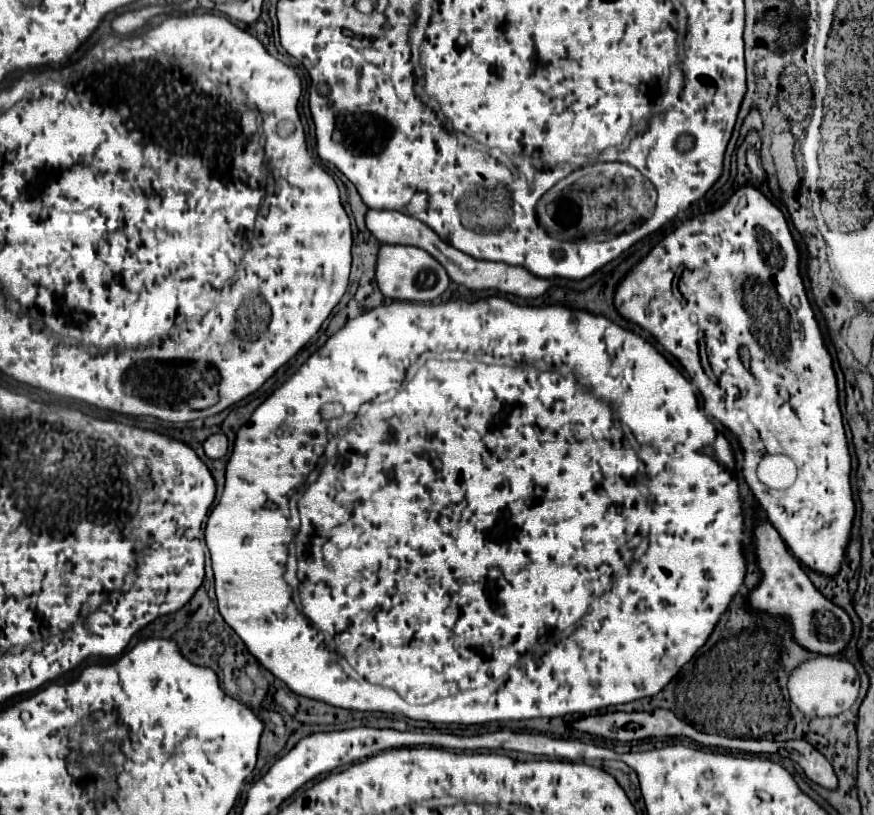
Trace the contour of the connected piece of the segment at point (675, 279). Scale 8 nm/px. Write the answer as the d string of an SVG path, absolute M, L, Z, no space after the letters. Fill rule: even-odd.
M745 185L719 209L701 213L663 237L663 241L617 283L613 303L623 319L643 327L665 351L677 357L697 385L705 413L735 435L743 449L745 483L767 511L771 525L777 529L791 555L807 569L825 577L835 577L843 567L855 519L851 453L839 409L833 359L807 299L799 259L801 253L783 211L771 203L761 189ZM741 345L749 347L749 367L743 367L737 355ZM769 453L783 453L793 459L799 471L793 487L785 491L765 489L755 477L757 463Z

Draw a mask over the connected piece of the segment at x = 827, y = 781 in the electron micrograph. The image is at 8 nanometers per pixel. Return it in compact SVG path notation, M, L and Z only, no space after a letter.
M791 741L791 749L783 751L783 755L799 763L799 767L807 773L807 777L817 785L825 789L837 789L837 775L831 763L807 741Z

